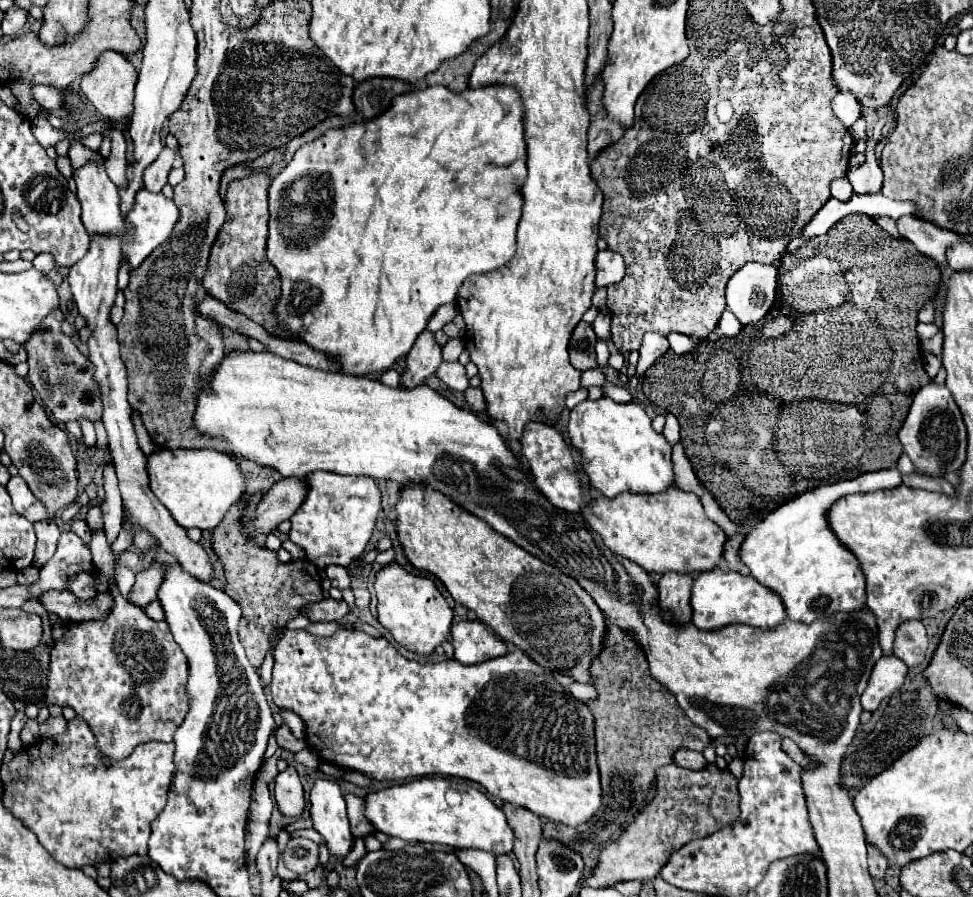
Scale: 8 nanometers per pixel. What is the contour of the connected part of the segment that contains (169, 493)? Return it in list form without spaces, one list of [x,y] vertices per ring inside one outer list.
[[[162,449],[148,459],[150,489],[184,529],[212,529],[246,493],[240,461],[214,449]]]

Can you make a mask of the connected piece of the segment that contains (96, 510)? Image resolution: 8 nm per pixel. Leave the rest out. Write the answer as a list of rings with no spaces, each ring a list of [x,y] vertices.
[[[88,505],[86,523],[88,523],[88,527],[90,527],[92,533],[104,529],[104,519],[102,519],[102,509],[100,509],[100,505]]]

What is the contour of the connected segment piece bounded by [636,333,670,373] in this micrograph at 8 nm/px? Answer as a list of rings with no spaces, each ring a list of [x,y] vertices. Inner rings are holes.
[[[656,333],[644,335],[644,343],[640,347],[640,361],[638,361],[636,371],[644,373],[656,359],[660,359],[668,351],[668,347],[670,347],[670,343],[666,337],[660,337]]]

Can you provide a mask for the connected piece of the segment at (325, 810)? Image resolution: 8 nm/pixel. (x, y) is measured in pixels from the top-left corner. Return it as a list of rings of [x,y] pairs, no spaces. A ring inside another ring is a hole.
[[[324,777],[316,779],[310,791],[310,817],[314,829],[326,839],[332,855],[346,855],[352,845],[352,833],[346,817],[346,801],[336,781]]]

